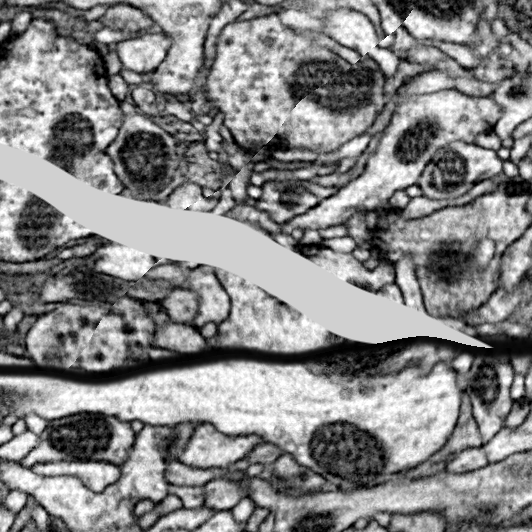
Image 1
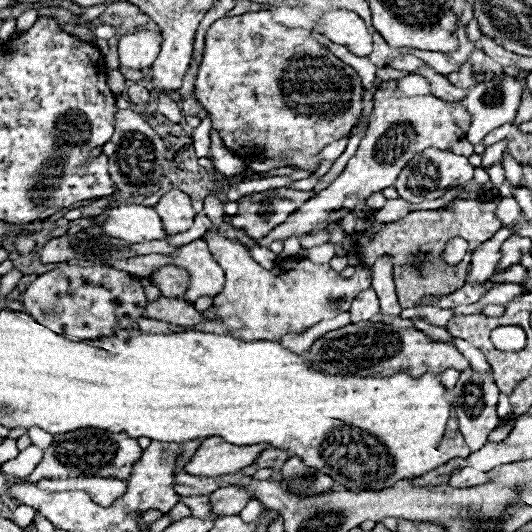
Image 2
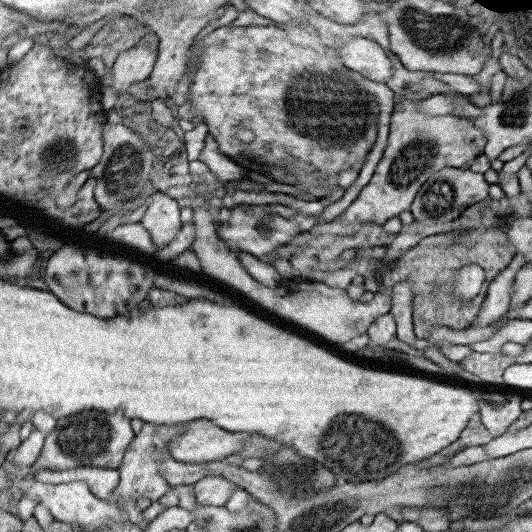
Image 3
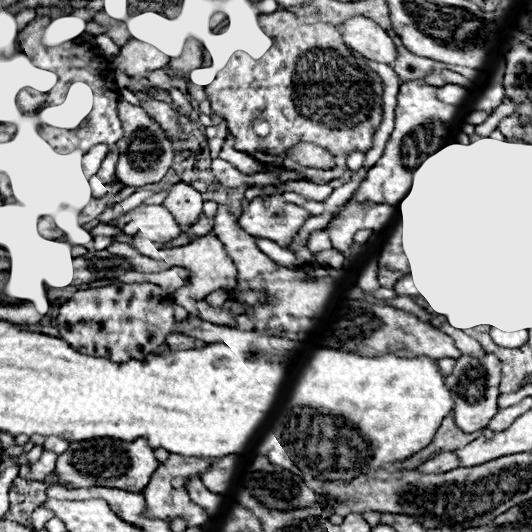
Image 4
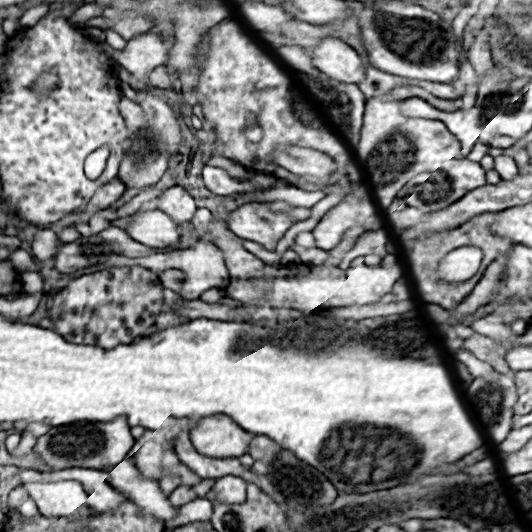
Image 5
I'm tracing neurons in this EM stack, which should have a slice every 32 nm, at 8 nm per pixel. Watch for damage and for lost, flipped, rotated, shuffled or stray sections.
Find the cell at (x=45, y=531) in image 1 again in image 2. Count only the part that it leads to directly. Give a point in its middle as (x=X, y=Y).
(x=46, y=528)

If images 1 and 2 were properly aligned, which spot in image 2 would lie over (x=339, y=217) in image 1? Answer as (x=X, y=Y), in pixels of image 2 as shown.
(x=319, y=222)

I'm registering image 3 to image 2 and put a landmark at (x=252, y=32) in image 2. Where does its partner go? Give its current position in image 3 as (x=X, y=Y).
(x=258, y=46)

